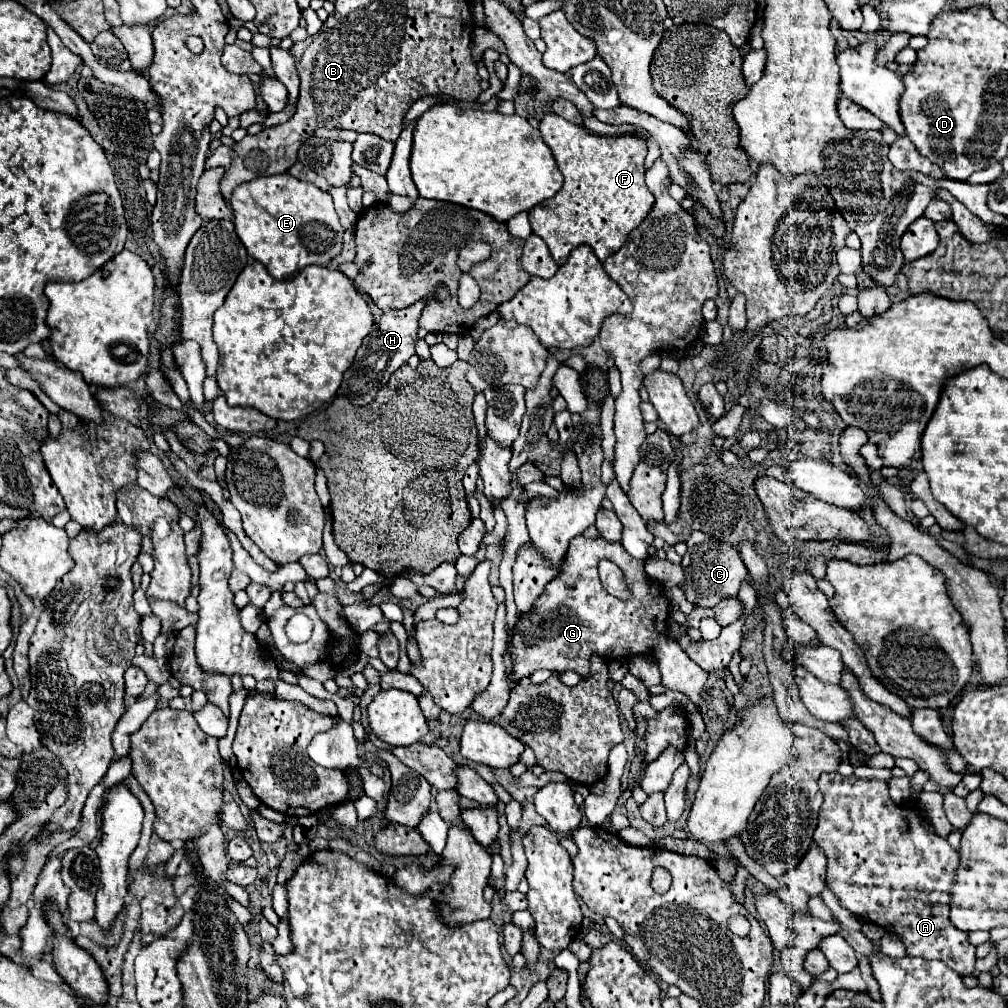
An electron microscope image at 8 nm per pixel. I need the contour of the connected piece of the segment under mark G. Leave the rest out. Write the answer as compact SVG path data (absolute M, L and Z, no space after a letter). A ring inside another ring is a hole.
M601 536L573 538L565 554L561 576L545 586L541 598L535 600L531 618L529 614L519 614L519 626L515 626L515 638L511 638L511 654L515 654L515 682L537 670L575 670L579 676L587 678L593 654L601 654L603 660L611 662L653 652L661 672L661 684L669 690L687 694L695 704L699 704L703 700L701 694L709 674L699 668L675 640L669 638L669 600L663 586L655 580L651 582L643 566L645 562L633 558L621 542L607 542ZM599 560L611 560L623 570L633 594L629 602L607 594L601 586L597 574ZM529 626L537 632L547 630L551 636L527 640L525 632L529 632Z

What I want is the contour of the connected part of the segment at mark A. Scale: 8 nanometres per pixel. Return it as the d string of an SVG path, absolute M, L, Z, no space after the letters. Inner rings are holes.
M839 772L823 774L819 778L819 792L823 794L823 806L819 812L819 824L813 834L813 842L827 856L827 888L837 896L839 904L859 916L863 922L877 924L887 932L895 932L905 944L907 956L921 956L927 960L943 960L951 970L961 976L969 976L975 970L975 946L967 942L967 934L951 926L951 882L955 882L955 866L959 866L959 854L947 840L939 838L931 826L911 806L897 806L889 798L885 780L845 778Z

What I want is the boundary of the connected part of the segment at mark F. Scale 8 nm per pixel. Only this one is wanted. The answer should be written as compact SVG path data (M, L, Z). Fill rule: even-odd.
M553 112L543 116L539 130L565 176L565 184L557 196L529 210L533 232L545 240L559 266L565 264L569 252L581 244L591 246L595 256L603 262L627 242L629 234L643 222L655 202L645 186L643 160L647 156L647 142L633 134L591 134L583 126Z

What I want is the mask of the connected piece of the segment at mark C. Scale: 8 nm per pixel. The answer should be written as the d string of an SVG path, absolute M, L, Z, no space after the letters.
M701 532L691 534L691 538L687 540L687 554L681 560L681 568L685 572L685 582L683 582L681 590L693 606L713 608L723 598L735 598L741 582L749 578L749 572L737 552L737 548L723 544L719 540L713 540Z

